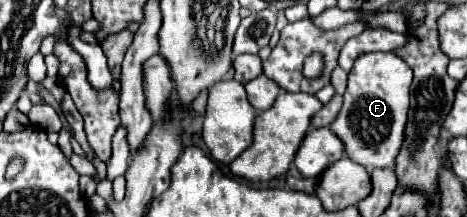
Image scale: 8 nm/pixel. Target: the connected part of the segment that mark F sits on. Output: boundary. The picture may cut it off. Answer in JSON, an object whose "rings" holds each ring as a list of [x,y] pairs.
{"rings":[[[368,52],[362,54],[350,74],[344,94],[344,106],[338,120],[330,126],[334,134],[344,142],[346,154],[370,168],[392,168],[404,142],[406,118],[408,118],[408,88],[412,72],[404,60],[398,60],[392,52]]]}

